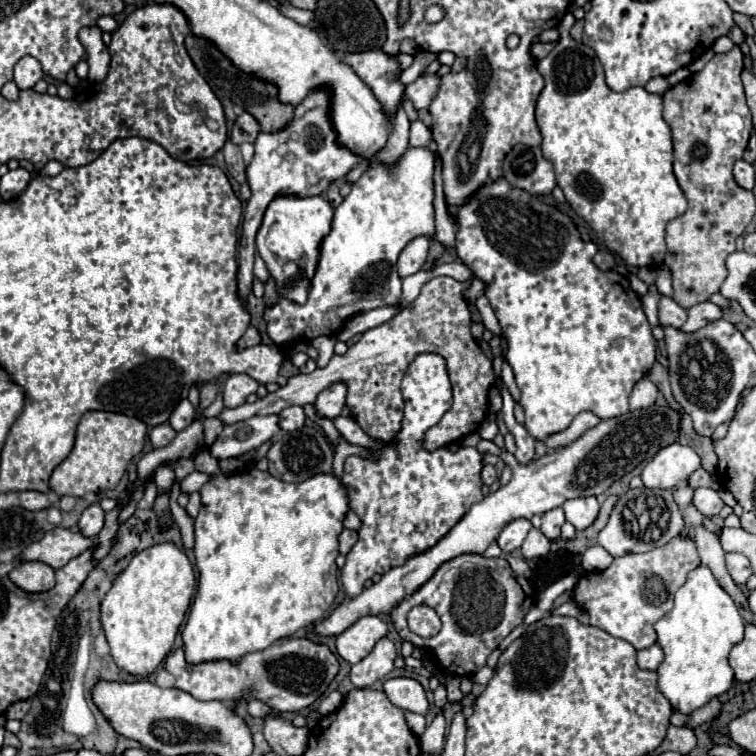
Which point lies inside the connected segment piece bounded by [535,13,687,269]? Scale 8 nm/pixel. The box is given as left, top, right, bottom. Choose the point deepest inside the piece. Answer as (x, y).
(613, 154)

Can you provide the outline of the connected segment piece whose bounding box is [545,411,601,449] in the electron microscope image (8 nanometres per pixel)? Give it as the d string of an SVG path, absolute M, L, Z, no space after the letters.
M583 411L583 413L579 413L579 415L573 419L573 423L571 423L565 431L551 435L551 437L545 441L545 445L547 445L547 447L553 447L553 449L565 447L565 445L573 443L575 439L579 439L587 429L595 427L599 421L601 421L601 419L599 419L597 415L593 415L593 413L589 413L589 411Z

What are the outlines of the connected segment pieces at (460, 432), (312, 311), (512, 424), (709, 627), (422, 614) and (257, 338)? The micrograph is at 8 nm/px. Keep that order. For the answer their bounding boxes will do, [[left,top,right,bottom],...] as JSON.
[[217,277,493,451],[265,147,435,345],[495,381,535,465],[655,567,743,715],[409,605,441,637],[239,327,261,349]]

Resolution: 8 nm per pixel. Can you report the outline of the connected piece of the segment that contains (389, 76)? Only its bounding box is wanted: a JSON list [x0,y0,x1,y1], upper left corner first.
[341,49,405,119]

